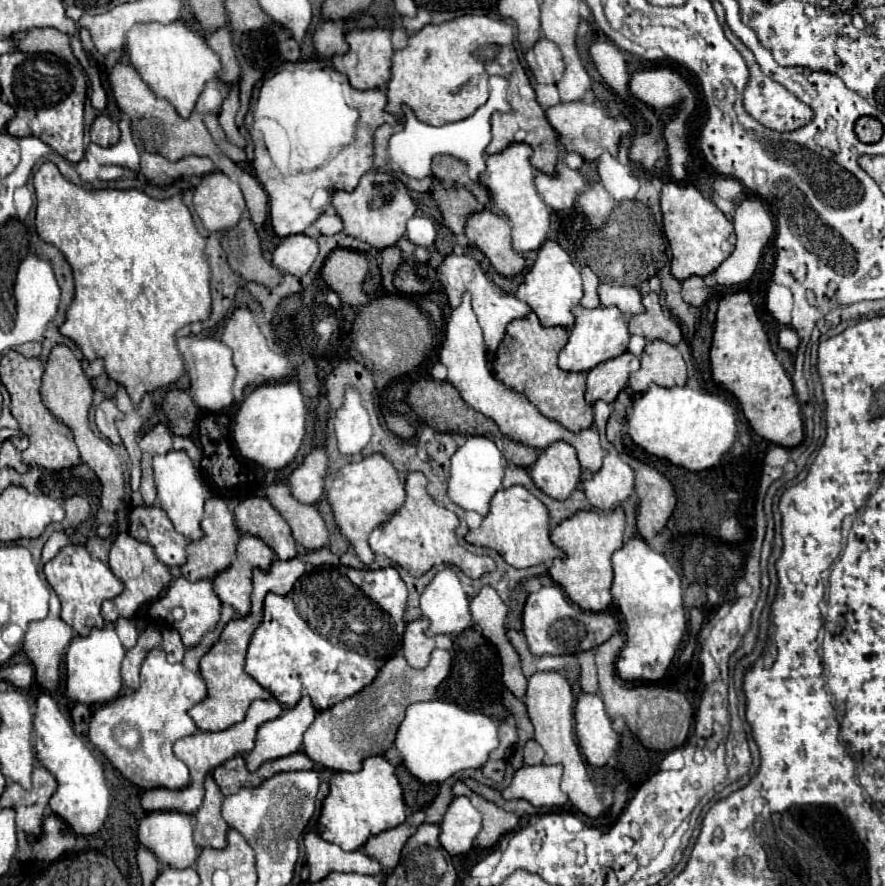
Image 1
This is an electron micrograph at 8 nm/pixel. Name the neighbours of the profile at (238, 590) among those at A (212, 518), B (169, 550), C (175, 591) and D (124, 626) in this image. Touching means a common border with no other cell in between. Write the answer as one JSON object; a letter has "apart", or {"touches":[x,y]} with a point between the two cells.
{"A":{"touches":[232,561]},"B":"apart","C":{"touches":[215,592]},"D":"apart"}

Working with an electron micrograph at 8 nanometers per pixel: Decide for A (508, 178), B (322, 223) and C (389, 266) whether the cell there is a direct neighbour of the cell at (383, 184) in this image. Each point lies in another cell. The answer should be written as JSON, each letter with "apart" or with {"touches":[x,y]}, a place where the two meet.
{"A":"apart","B":{"touches":[339,217]},"C":{"touches":[387,247]}}

